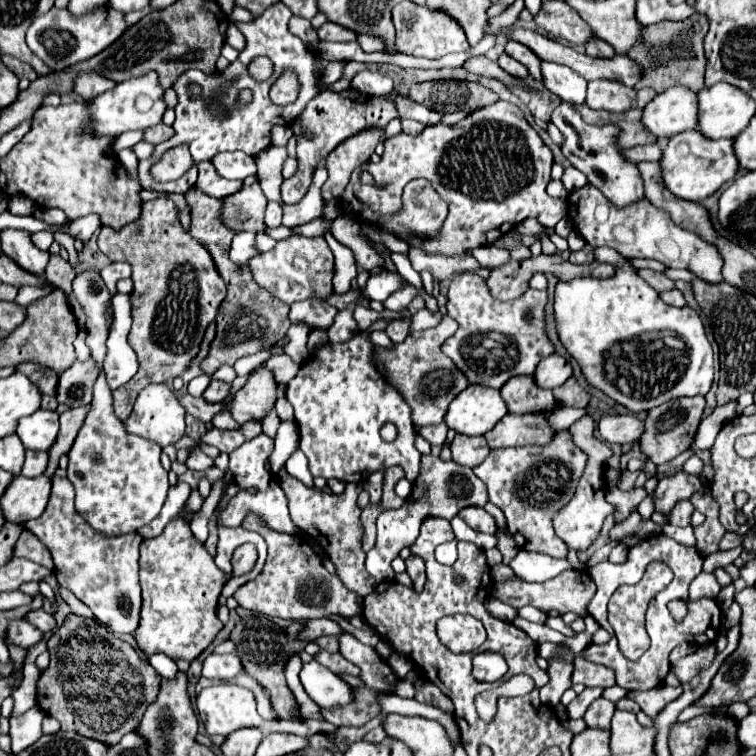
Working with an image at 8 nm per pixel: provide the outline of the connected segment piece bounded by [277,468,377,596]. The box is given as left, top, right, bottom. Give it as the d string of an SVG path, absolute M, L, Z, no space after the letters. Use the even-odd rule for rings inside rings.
M285 468L277 474L277 482L289 498L291 520L299 528L317 530L317 540L323 550L329 554L331 562L337 566L337 576L341 576L343 584L359 596L369 596L375 590L375 580L365 570L365 552L361 550L363 526L361 526L361 508L357 506L357 496L363 490L363 484L347 484L341 494L329 494L319 488L307 488L297 478L289 476Z

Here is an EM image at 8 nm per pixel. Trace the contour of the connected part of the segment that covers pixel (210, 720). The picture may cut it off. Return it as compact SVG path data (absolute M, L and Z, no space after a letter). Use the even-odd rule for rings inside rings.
M219 684L219 686L211 686L211 688L201 690L197 694L197 710L199 710L201 722L205 724L205 728L207 728L207 732L211 736L215 736L215 732L225 732L223 736L227 736L227 734L231 734L231 732L235 732L239 728L249 728L249 726L261 728L263 734L269 734L269 732L293 732L293 734L299 734L297 722L285 722L285 720L267 722L267 720L263 720L257 714L253 692L247 690L247 688L235 686L235 684Z

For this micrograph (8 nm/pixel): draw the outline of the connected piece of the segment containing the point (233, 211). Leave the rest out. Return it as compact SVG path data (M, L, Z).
M255 182L251 188L241 188L241 192L225 198L225 222L235 232L263 232L265 208L267 198Z

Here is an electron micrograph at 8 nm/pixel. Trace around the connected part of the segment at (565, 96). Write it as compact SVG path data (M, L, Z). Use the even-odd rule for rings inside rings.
M541 62L541 78L543 86L557 94L561 100L571 100L575 104L585 102L585 78L581 78L575 70L553 64L553 62Z

